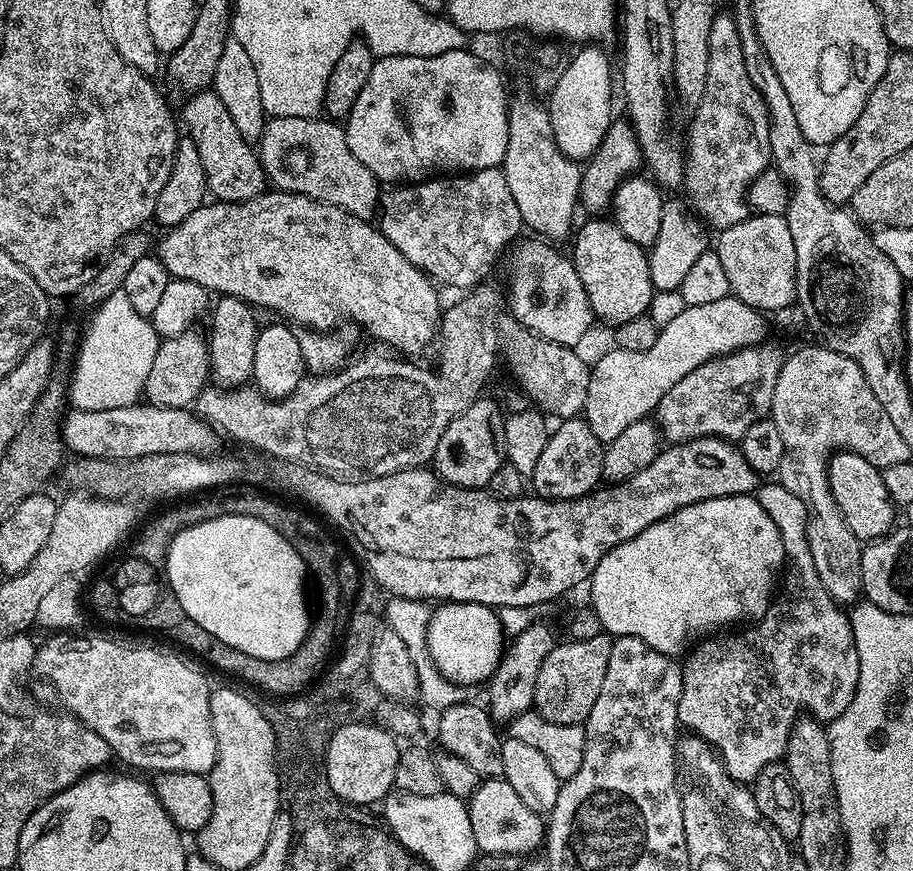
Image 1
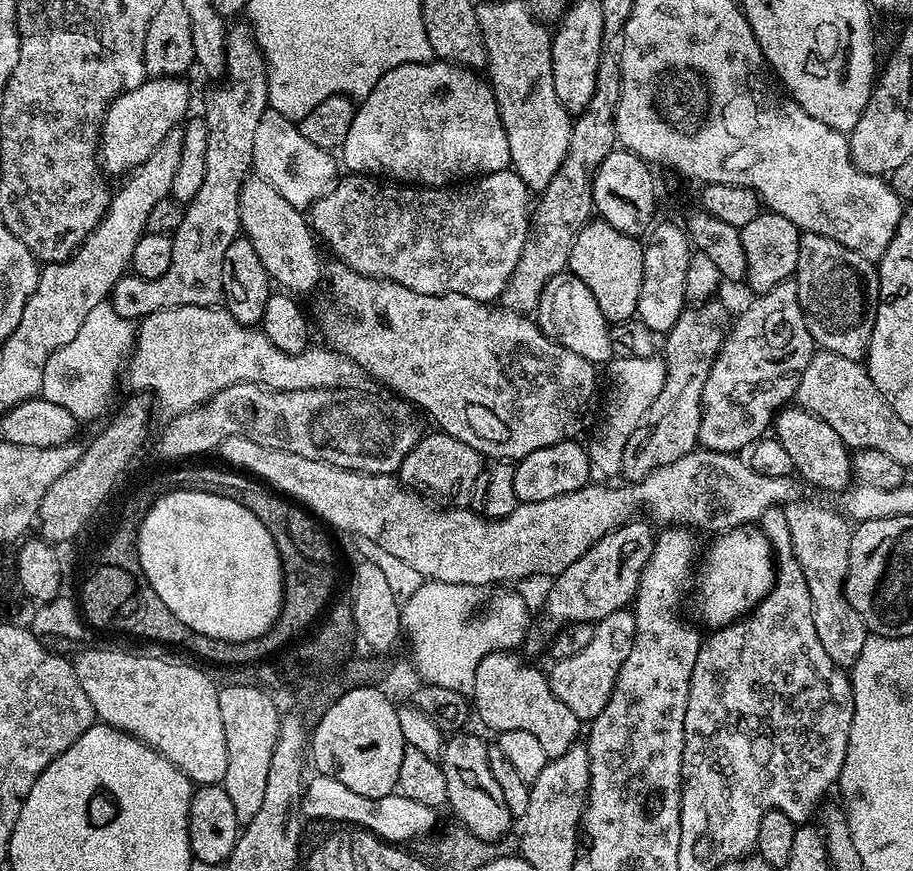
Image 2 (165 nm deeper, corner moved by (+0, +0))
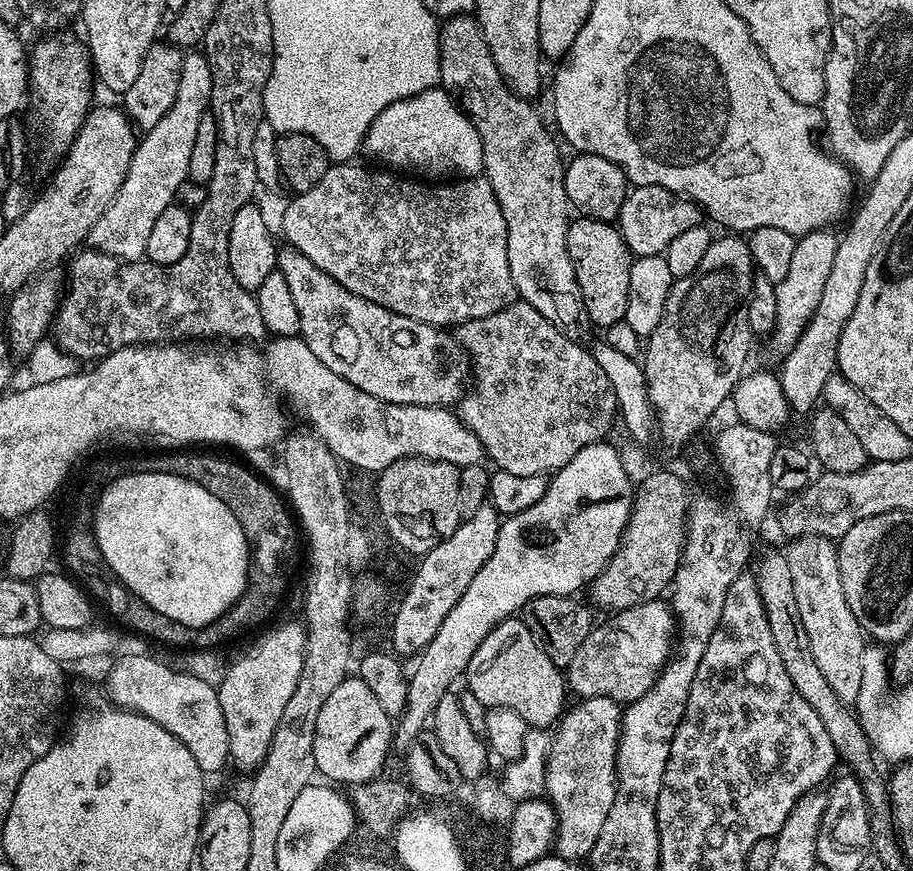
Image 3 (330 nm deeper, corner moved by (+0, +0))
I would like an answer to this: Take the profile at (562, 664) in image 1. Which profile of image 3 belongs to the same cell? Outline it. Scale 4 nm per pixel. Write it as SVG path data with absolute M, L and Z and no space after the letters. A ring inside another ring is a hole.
M663 599L642 602L638 606L630 606L621 612L613 612L607 617L605 624L597 623L578 652L574 660L566 668L566 684L577 692L577 697L610 698L621 706L633 704L660 677L660 671L668 663L674 651L674 637L678 632L678 621L672 614L671 607Z

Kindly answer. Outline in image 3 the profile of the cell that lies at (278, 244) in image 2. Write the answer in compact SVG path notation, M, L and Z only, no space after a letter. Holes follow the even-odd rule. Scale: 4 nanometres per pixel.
M284 246L279 249L278 270L290 286L304 344L310 346L310 350L314 350L314 358L318 358L318 362L324 363L329 370L334 370L338 378L346 378L346 382L358 386L358 390L374 394L374 398L382 398L384 402L446 409L459 405L470 384L470 361L468 353L451 331L391 312L386 306L346 290L330 274L318 270L318 266L314 266L314 262L310 262L310 258L297 248Z

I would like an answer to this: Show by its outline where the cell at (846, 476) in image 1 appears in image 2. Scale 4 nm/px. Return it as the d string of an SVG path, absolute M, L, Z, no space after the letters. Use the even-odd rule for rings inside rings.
M785 406L776 414L774 435L790 454L795 475L801 481L813 484L824 492L839 494L849 487L852 480L852 458L847 444L834 434L834 426L826 426L822 418L810 414L799 406Z

